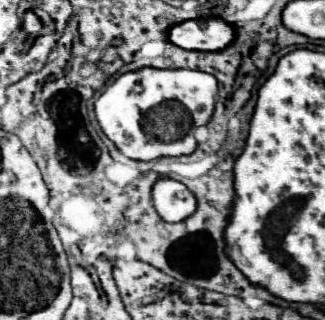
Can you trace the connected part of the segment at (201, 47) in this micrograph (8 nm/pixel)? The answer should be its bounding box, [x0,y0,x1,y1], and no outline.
[170,17,236,51]

